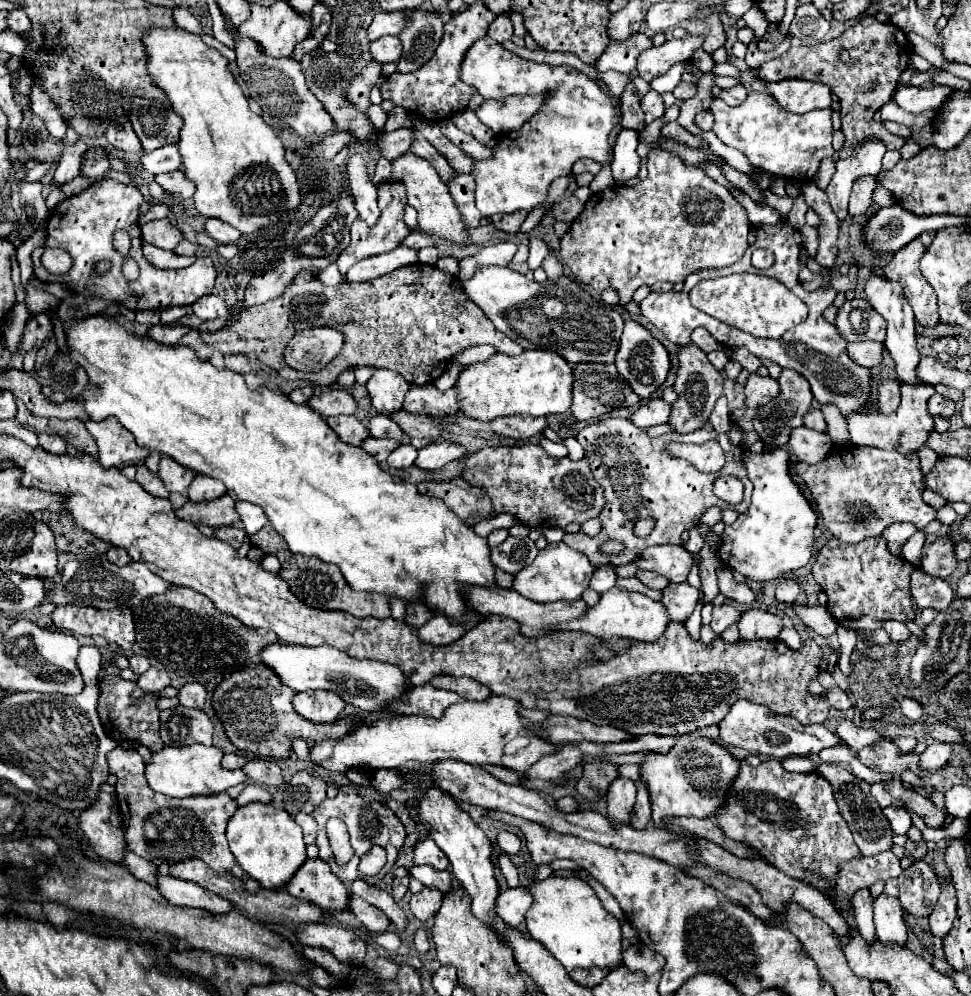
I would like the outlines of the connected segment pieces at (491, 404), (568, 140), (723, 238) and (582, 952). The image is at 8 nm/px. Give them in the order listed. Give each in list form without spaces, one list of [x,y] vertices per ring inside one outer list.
[[[526,350],[524,356],[516,358],[498,352],[492,354],[486,362],[466,366],[460,372],[454,388],[458,392],[460,412],[474,420],[488,422],[514,414],[562,414],[568,412],[572,404],[572,368],[556,352]]]
[[[484,36],[484,38],[480,38],[478,42],[474,42],[474,44],[470,46],[470,50],[466,52],[464,62],[462,62],[460,80],[466,82],[466,84],[470,84],[470,86],[474,86],[484,98],[504,98],[504,96],[508,96],[508,94],[524,94],[524,96],[526,96],[526,94],[546,94],[546,96],[548,96],[548,98],[544,100],[540,112],[536,112],[536,116],[532,116],[532,120],[528,120],[520,130],[506,132],[506,134],[502,134],[502,136],[498,138],[498,142],[496,142],[496,146],[494,146],[492,158],[488,158],[488,160],[476,160],[476,162],[474,162],[472,176],[474,176],[474,180],[476,180],[476,208],[482,212],[482,216],[494,216],[494,214],[500,214],[500,212],[516,212],[516,210],[526,210],[526,212],[530,212],[534,206],[546,202],[546,194],[548,194],[550,184],[552,184],[558,176],[568,176],[568,174],[572,172],[572,166],[574,166],[576,160],[580,160],[580,158],[592,158],[592,160],[598,160],[600,164],[604,164],[604,162],[608,160],[608,134],[612,132],[614,124],[618,122],[618,118],[616,118],[616,104],[620,106],[620,102],[614,102],[612,98],[608,98],[608,96],[606,96],[584,72],[580,72],[578,68],[572,68],[572,66],[550,66],[550,64],[544,64],[544,62],[538,64],[538,62],[520,58],[518,54],[514,54],[514,52],[502,48],[498,42],[492,42],[488,36]]]
[[[660,148],[648,154],[646,168],[648,176],[636,186],[616,186],[612,198],[594,194],[560,240],[560,260],[570,268],[574,278],[598,292],[614,288],[620,306],[628,304],[636,288],[642,284],[652,286],[660,280],[684,282],[688,274],[700,268],[724,268],[738,262],[748,248],[748,216],[728,188],[714,182],[700,168],[684,168],[672,152],[660,152]]]
[[[550,876],[528,886],[534,904],[526,912],[526,928],[532,938],[542,942],[548,952],[570,972],[574,968],[616,968],[622,964],[620,920],[610,914],[594,890],[576,876]]]

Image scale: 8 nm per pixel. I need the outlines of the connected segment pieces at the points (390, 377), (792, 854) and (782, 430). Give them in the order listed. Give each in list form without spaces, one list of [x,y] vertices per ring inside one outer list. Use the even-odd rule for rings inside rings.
[[[374,370],[372,378],[366,384],[374,408],[386,416],[392,416],[392,412],[402,410],[402,400],[408,388],[410,384],[398,372],[390,370]]]
[[[766,760],[756,768],[742,762],[728,804],[716,812],[716,818],[728,838],[748,844],[760,860],[824,894],[836,886],[840,864],[862,856],[840,816],[828,780],[816,772],[790,774],[778,760]]]
[[[782,370],[778,384],[782,388],[780,396],[760,408],[752,422],[762,442],[770,446],[786,444],[788,432],[802,426],[802,416],[808,412],[812,402],[810,384],[798,372]]]

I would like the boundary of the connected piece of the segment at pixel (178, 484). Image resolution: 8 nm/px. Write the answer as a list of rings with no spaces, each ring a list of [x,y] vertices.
[[[162,456],[158,476],[164,480],[164,484],[170,492],[186,494],[190,482],[194,478],[194,472],[190,468],[184,468],[182,464],[176,464],[176,460],[172,460],[170,456]]]

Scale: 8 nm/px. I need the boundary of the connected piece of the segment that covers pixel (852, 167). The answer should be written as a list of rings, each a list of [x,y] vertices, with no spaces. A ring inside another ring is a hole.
[[[868,138],[854,148],[850,158],[836,160],[836,172],[826,188],[826,196],[836,216],[840,216],[840,220],[848,216],[848,198],[854,182],[860,176],[878,174],[884,152],[886,152],[886,146],[878,138]]]

